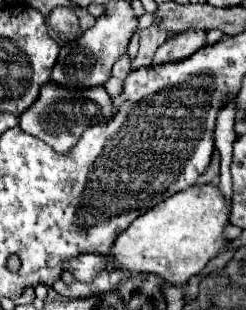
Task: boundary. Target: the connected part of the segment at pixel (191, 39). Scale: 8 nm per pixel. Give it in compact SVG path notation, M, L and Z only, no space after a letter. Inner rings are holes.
M186 30L182 34L172 36L158 48L154 56L154 64L184 60L192 56L196 50L200 50L202 46L206 46L206 30Z

